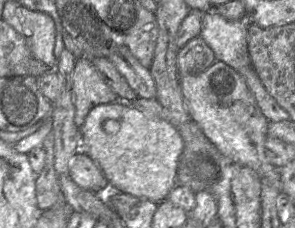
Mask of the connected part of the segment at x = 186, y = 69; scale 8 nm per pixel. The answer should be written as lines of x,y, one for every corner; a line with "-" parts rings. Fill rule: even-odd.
200,36
195,37
178,51
176,60
178,76
198,75
207,70
215,61
212,49

